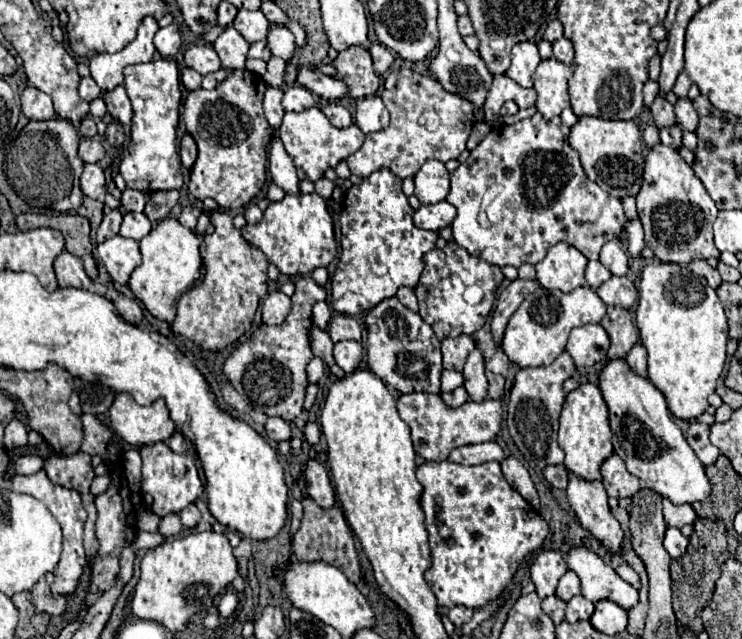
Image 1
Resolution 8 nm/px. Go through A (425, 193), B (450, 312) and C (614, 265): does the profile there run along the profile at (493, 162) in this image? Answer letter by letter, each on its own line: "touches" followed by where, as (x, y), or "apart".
A: touches (449, 186)
B: touches (476, 256)
C: touches (603, 246)

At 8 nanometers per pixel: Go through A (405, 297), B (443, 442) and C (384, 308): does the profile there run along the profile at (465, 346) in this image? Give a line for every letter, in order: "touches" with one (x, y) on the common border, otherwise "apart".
A: apart
B: apart
C: touches (441, 354)

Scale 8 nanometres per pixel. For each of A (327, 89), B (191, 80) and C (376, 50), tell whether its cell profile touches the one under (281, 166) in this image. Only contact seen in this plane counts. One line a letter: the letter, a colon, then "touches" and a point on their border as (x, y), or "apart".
A: apart
B: apart
C: apart

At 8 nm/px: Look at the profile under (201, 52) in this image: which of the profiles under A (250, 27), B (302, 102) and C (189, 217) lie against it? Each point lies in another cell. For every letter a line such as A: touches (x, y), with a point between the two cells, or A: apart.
A: apart
B: apart
C: apart

